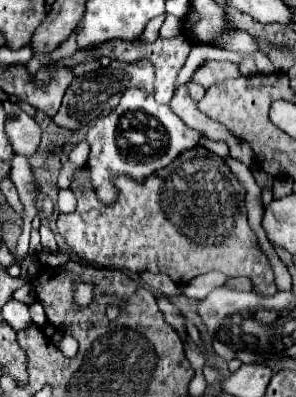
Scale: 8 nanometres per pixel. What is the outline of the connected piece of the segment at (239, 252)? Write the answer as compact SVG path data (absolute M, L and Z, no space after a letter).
M195 146L193 150L183 152L175 162L167 166L167 176L153 174L147 182L137 184L127 176L115 178L119 188L119 198L113 206L105 206L97 200L93 186L89 182L89 172L81 170L75 178L75 196L77 196L77 210L73 214L61 214L57 220L59 234L67 240L67 246L73 254L91 266L113 266L123 272L155 272L167 274L175 282L179 280L181 286L191 282L193 278L219 270L229 278L245 276L251 280L253 290L259 296L269 296L275 292L273 270L267 256L259 250L257 238L247 224L247 210L245 210L245 190L239 180L231 174L229 166L219 156L201 156L203 148Z

